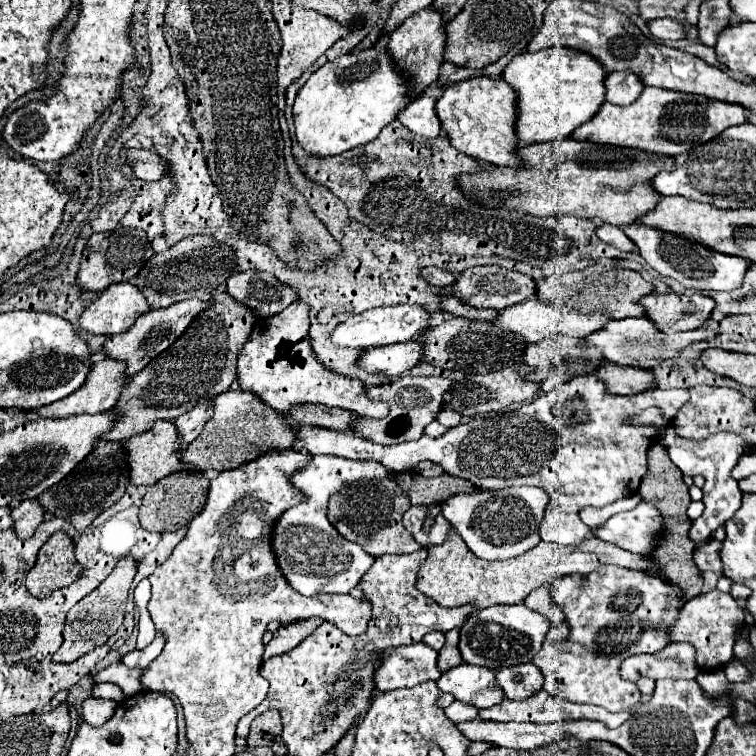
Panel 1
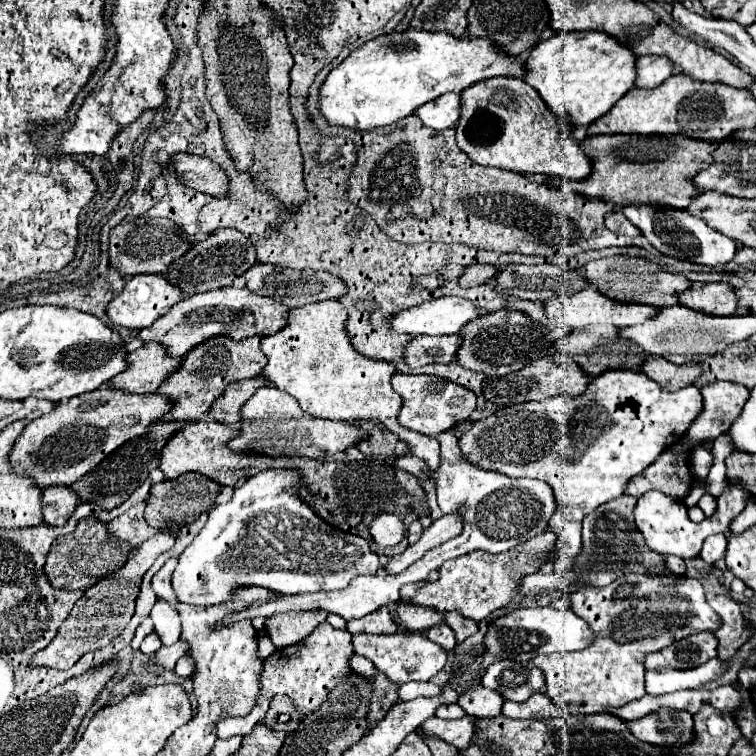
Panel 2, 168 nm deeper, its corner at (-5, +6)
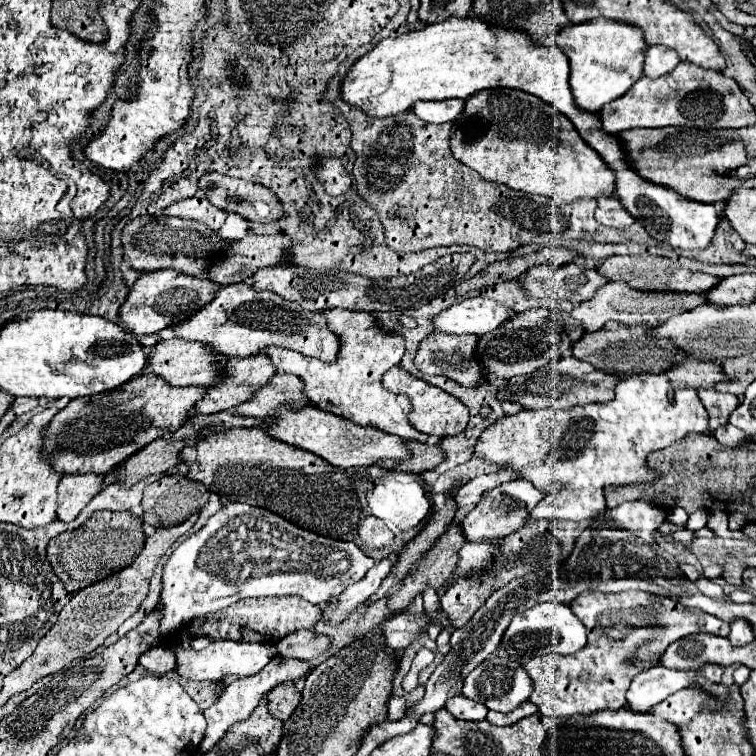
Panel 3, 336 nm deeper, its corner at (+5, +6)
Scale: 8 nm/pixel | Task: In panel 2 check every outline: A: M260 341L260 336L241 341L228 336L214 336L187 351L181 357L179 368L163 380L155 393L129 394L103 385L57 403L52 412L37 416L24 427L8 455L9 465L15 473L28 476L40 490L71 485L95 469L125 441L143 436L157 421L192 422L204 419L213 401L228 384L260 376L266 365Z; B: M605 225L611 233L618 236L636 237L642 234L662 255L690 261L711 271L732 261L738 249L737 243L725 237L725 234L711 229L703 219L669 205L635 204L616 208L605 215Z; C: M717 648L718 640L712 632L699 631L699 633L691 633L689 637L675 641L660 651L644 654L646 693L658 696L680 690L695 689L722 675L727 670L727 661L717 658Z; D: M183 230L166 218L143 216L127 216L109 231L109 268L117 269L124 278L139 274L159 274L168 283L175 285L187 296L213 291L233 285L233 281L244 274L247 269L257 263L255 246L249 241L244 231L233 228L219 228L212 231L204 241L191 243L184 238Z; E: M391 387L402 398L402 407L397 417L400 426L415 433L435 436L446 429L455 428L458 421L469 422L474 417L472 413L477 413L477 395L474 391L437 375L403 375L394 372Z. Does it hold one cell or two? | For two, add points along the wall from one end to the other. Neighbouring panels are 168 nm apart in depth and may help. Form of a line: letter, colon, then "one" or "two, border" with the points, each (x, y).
A: two, border (155, 392), (162, 393), (170, 399), (169, 411), (159, 420)
B: two, border (621, 208), (620, 210), (623, 214), (641, 233)
C: two, border (716, 658), (710, 658), (698, 666), (687, 669), (669, 667), (646, 670)
D: two, border (193, 243), (186, 252), (178, 256), (160, 275)
E: one

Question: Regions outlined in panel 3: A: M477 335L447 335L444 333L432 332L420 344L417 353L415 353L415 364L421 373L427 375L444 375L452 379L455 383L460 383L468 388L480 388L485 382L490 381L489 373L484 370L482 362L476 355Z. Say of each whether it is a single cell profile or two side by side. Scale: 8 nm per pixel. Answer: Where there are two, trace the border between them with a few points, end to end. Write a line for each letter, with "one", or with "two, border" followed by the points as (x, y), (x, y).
A: one

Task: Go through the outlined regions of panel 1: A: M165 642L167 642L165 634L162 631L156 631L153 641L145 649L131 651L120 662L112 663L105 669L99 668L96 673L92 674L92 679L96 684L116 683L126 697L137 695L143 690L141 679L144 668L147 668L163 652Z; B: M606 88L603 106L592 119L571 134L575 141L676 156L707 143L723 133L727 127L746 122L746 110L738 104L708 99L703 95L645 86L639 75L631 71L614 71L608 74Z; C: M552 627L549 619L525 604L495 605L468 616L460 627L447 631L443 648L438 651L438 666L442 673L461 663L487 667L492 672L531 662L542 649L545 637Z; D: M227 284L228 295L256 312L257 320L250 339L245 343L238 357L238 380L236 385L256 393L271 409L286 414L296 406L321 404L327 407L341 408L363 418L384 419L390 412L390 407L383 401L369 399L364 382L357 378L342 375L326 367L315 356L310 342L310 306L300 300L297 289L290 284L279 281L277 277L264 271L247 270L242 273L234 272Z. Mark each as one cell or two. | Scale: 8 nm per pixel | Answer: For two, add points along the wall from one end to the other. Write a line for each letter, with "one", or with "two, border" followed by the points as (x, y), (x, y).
A: two, border (120, 662), (132, 667), (143, 668)
B: two, border (646, 86), (629, 104), (620, 105), (605, 102)
C: two, border (461, 626), (457, 646), (463, 662)
D: two, border (299, 300), (270, 316), (257, 318)

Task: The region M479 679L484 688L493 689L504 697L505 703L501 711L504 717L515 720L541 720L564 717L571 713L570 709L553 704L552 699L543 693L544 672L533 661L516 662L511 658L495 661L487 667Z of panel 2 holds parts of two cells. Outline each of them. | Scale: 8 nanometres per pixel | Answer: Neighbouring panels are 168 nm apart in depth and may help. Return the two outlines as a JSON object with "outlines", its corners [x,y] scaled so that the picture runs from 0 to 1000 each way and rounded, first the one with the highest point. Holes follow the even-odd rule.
{"outlines":[[[[673,872],[655,874],[634,896],[640,910],[661,917],[668,926],[692,930],[721,909],[720,889],[705,877]]],[[[718,914],[706,917],[692,930],[668,926],[663,944],[667,948],[681,952],[716,952],[746,948],[755,943],[754,938],[741,937],[731,931],[730,925]]]]}

